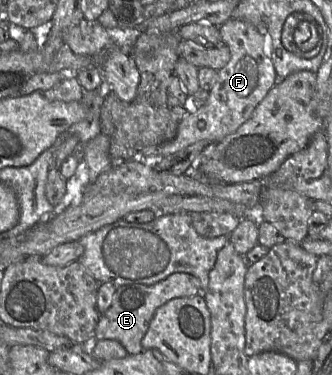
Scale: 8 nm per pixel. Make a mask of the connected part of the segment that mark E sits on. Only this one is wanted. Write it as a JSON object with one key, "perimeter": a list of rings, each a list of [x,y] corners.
{"perimeter":[[[174,273],[153,285],[128,284],[116,288],[110,307],[99,315],[93,341],[116,340],[128,355],[143,351],[141,340],[147,332],[156,310],[166,302],[200,294],[200,281],[187,273]]]}

